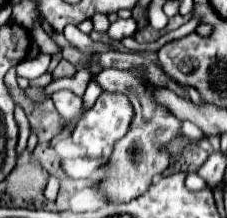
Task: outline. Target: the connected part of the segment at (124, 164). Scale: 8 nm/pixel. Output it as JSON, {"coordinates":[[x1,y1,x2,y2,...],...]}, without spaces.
{"coordinates":[[104,68,98,76,92,76,92,80,104,90,104,92,122,92,132,108,134,108,134,120,130,122,130,132,114,144,114,154,110,156,108,164,104,166,106,176,100,182,100,188,106,192,110,202,128,202,136,196,142,196,152,180,164,172,164,168,170,164,170,156,162,152,162,144,170,142,174,136,180,136,180,120,174,118,170,112,158,112,158,106,154,100,150,100,150,92,146,90,146,80,140,76,140,72,122,72,114,68]]}

